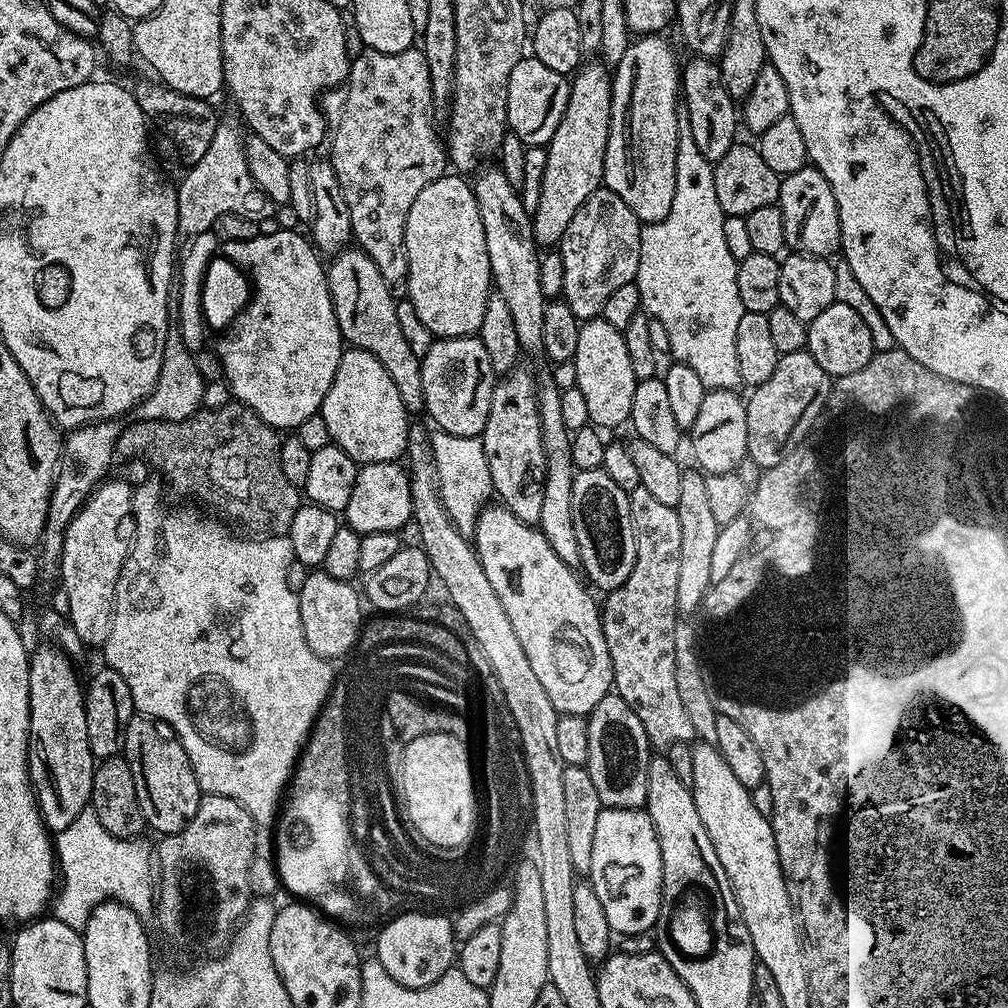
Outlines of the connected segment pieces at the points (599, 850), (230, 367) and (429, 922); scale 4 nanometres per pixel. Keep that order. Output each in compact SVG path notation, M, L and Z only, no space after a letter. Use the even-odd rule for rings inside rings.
M604 808L598 814L594 851L590 853L590 870L586 876L606 909L606 922L610 922L613 933L629 936L639 932L651 933L655 929L664 893L664 875L662 850L647 811Z
M283 230L271 235L253 235L253 240L224 240L222 244L223 255L233 261L243 270L250 270L251 287L254 291L251 293L251 299L245 306L244 311L237 316L231 327L223 333L224 341L220 344L220 364L224 367L224 380L228 383L228 388L232 391L231 399L233 401L244 404L250 410L254 410L254 414L258 414L258 418L262 418L262 422L266 422L271 428L277 430L295 430L302 422L306 422L306 418L317 415L320 407L324 405L326 394L330 390L330 382L334 382L334 374L338 370L338 362L342 358L342 354L346 351L346 343L344 337L340 335L339 324L335 318L335 308L331 302L331 294L328 289L327 271L325 261L322 259L321 253L317 252L311 239L307 235L299 236L299 231Z
M423 910L415 911L408 912L405 916L393 915L383 925L385 928L376 940L374 956L382 962L386 974L390 974L394 982L407 988L425 988L442 978L442 974L453 967L458 941L453 921L449 917Z

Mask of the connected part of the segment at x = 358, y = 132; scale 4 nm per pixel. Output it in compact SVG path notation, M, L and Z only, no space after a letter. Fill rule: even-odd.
M413 46L402 50L398 54L382 54L371 50L361 51L361 56L351 61L346 89L348 97L344 100L344 109L340 112L340 125L336 128L336 133L331 133L332 156L330 162L334 166L334 174L338 174L338 186L342 186L342 198L346 198L346 206L350 206L350 222L352 223L352 239L365 254L378 266L382 278L392 286L403 285L408 279L408 259L406 258L406 218L410 214L410 206L414 206L414 198L422 194L430 182L437 180L439 176L446 172L446 148L442 143L442 136L436 133L437 125L434 123L434 109L432 107L432 91L430 90L430 70L426 70L426 58L419 47Z

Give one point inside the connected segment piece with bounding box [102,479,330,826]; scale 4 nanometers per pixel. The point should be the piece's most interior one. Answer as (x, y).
(205, 630)

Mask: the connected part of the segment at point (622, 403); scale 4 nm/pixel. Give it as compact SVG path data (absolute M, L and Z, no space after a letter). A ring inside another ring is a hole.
M602 318L583 321L578 334L578 350L575 363L577 382L575 388L582 390L590 421L601 430L627 425L630 406L634 402L637 378L630 366L630 354L626 350L623 331Z

